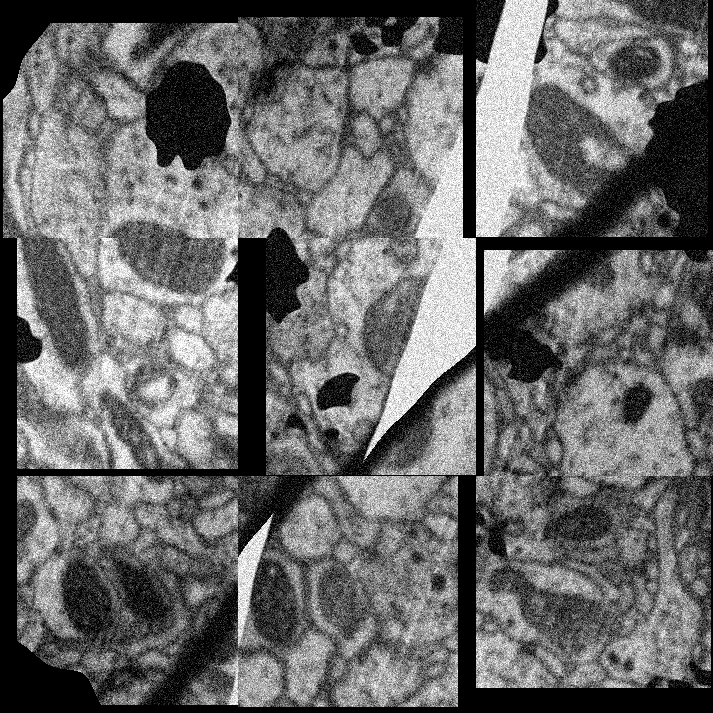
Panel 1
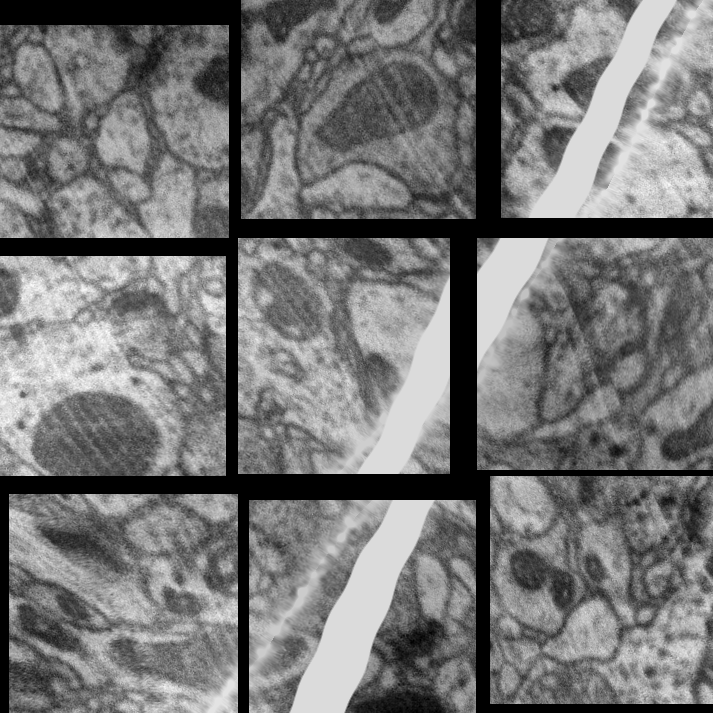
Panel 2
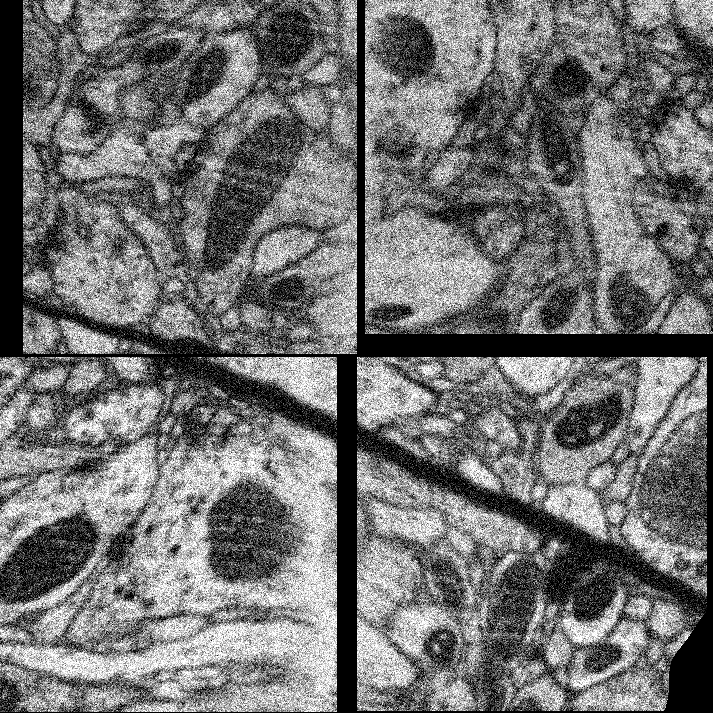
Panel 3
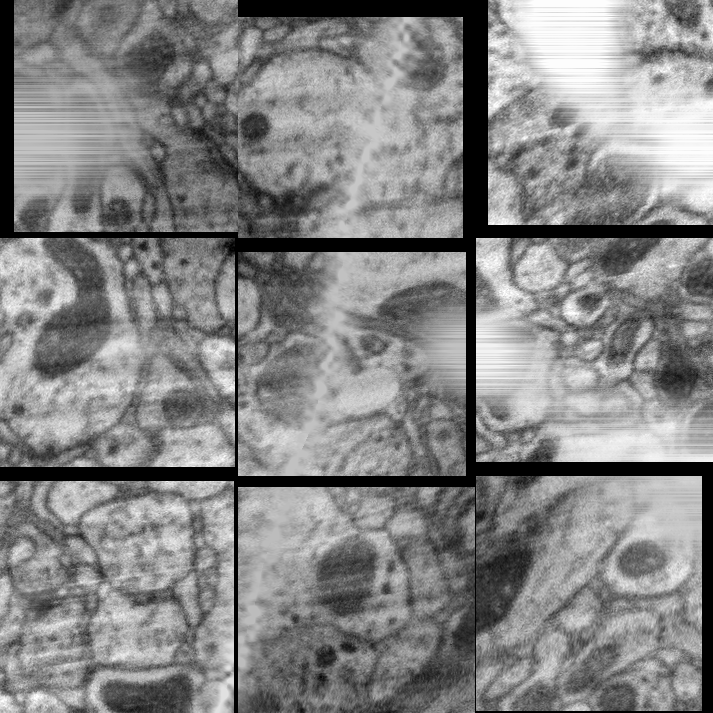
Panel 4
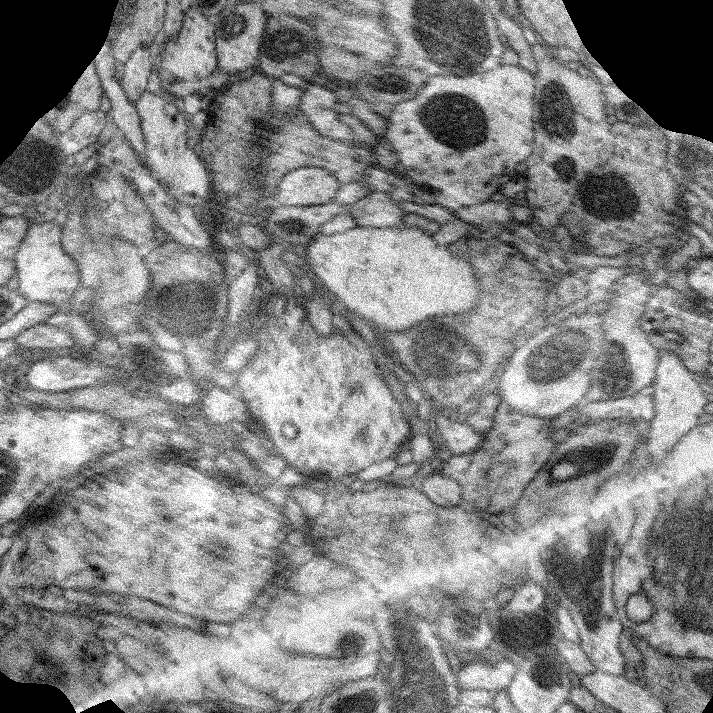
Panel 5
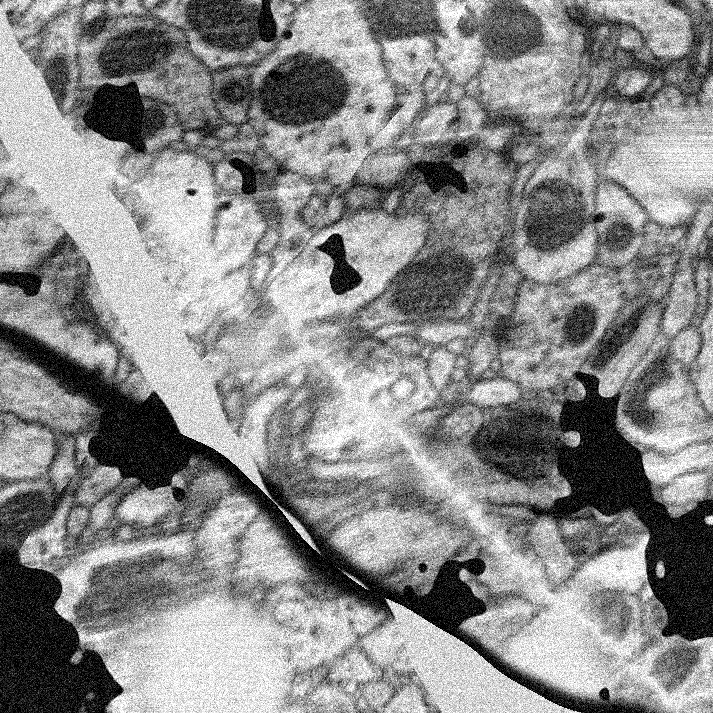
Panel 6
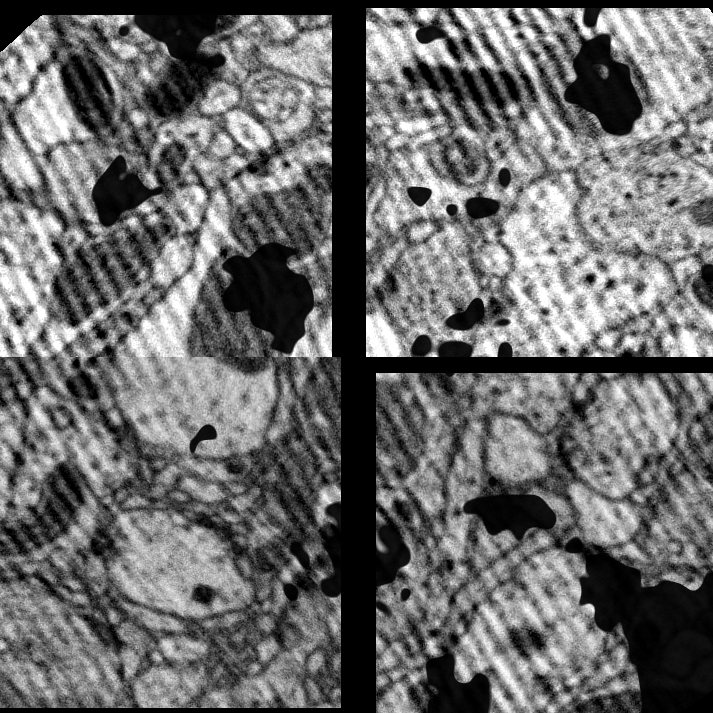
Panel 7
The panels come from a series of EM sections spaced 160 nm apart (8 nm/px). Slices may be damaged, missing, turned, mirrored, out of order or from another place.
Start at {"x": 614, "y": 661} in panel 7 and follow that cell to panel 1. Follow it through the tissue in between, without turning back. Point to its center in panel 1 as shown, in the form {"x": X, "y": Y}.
{"x": 581, "y": 37}

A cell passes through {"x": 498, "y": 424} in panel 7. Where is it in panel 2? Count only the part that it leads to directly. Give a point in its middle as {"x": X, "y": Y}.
{"x": 168, "y": 215}

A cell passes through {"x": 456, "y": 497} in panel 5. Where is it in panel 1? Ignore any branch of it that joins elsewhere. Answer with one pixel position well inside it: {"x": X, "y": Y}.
{"x": 208, "y": 524}

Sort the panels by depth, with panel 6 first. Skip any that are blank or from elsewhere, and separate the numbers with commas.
6, 5, 3, 2, 1, 4, 7

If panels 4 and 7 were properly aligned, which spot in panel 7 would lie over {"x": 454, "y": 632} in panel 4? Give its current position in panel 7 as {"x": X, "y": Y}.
{"x": 538, "y": 117}

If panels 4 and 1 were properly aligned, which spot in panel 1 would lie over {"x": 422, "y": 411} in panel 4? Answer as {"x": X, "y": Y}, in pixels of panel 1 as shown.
{"x": 294, "y": 403}

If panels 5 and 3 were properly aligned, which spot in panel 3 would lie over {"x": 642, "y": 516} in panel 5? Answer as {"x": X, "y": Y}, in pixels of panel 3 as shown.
{"x": 627, "y": 499}

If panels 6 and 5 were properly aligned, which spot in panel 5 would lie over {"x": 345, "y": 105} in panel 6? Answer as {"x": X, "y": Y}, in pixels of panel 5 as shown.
{"x": 481, "y": 154}

